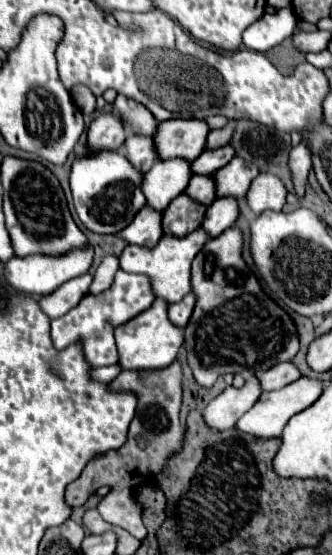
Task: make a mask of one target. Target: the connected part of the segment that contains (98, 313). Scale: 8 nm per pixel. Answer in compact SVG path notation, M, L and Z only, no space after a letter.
M118 269L112 285L98 293L98 295L86 295L74 311L68 311L66 315L52 319L52 343L56 349L66 349L66 345L80 343L82 353L86 359L92 359L92 367L104 367L118 363L118 351L114 345L114 329L144 309L148 309L154 301L150 281L146 275L128 275L122 269Z

